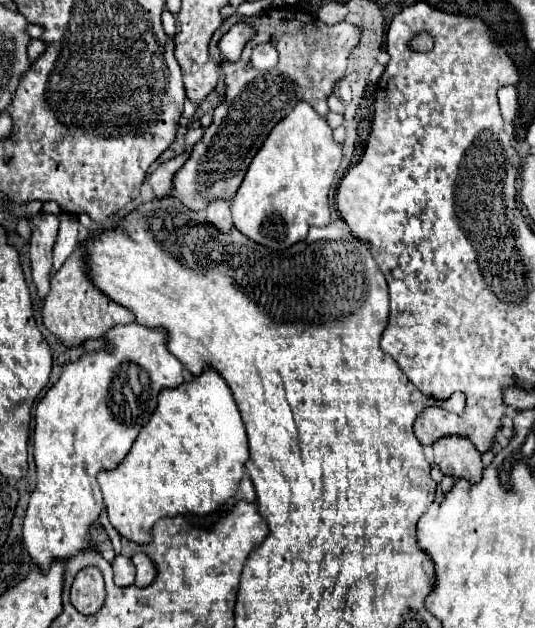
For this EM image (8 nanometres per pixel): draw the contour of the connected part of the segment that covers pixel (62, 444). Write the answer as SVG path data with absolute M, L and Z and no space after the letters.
M127 324L127 326L115 326L109 330L109 334L105 336L105 340L109 344L113 344L113 352L105 352L105 350L99 350L99 352L89 352L85 354L83 358L79 358L77 362L71 362L65 366L59 382L47 392L47 396L37 404L37 410L35 410L35 434L33 434L33 458L35 458L35 464L37 464L37 486L31 494L31 500L29 500L29 508L27 508L27 514L25 514L25 522L23 522L23 540L25 540L25 548L33 560L33 564L39 568L39 570L47 570L55 560L67 560L71 556L77 556L81 552L87 552L87 550L97 550L91 540L89 540L89 532L91 528L101 528L101 512L103 512L103 496L101 496L101 490L99 490L99 484L97 484L97 474L101 470L115 470L115 466L125 460L125 456L129 454L141 426L145 426L145 420L149 420L153 416L153 410L157 408L157 396L163 388L177 388L179 384L183 384L183 364L167 350L165 346L165 334L161 334L161 330L149 330L141 324Z

